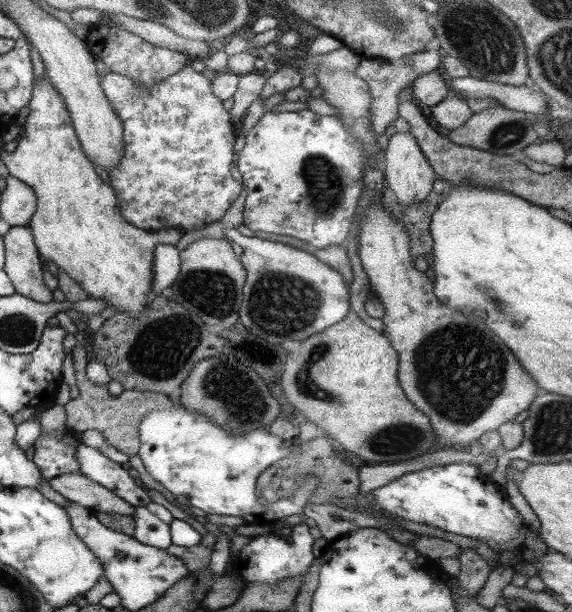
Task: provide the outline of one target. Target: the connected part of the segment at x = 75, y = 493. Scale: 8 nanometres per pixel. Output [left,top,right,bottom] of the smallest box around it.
[48,473,132,517]

